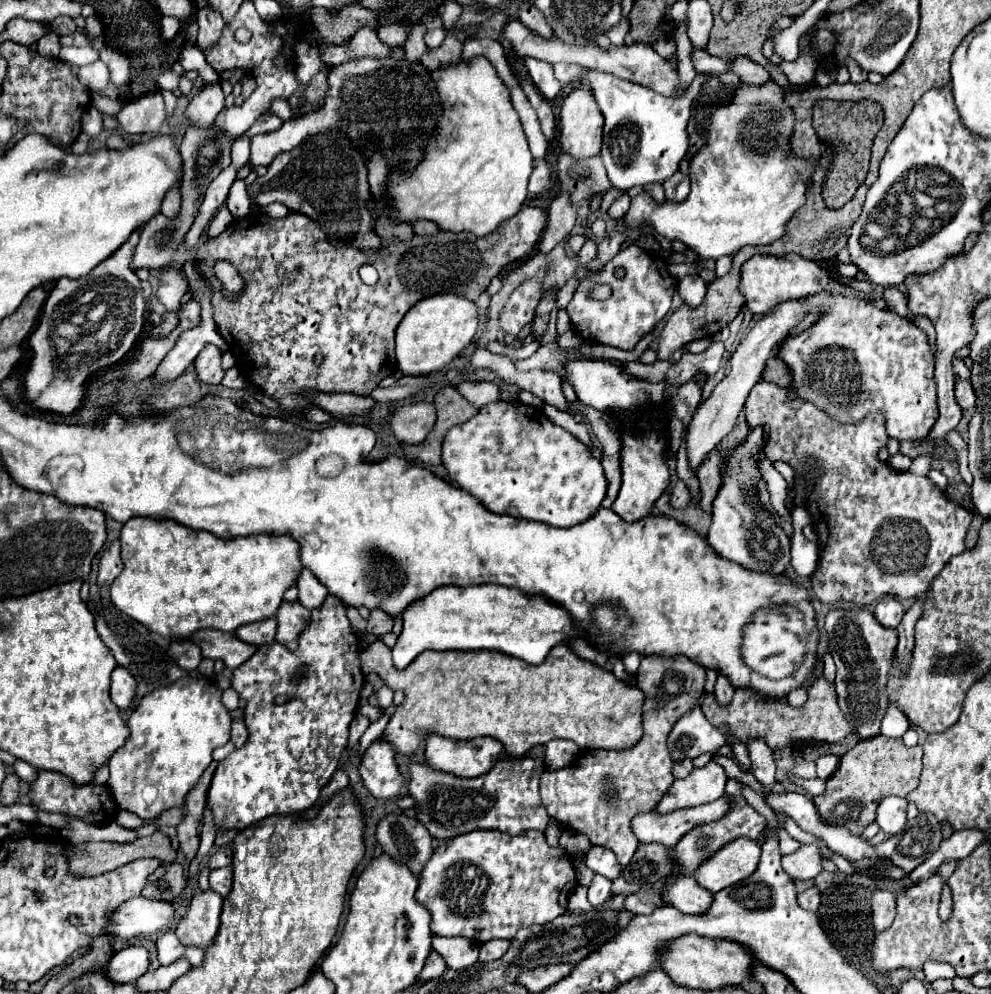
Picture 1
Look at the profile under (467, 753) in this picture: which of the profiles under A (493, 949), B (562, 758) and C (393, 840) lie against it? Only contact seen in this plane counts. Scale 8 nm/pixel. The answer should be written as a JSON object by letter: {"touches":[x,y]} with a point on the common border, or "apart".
{"A":"apart","B":"apart","C":"apart"}

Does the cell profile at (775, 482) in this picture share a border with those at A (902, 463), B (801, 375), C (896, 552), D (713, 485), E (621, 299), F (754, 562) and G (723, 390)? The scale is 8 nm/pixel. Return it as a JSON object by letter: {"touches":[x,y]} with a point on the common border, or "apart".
{"A":"apart","B":"apart","C":{"touches":[766,455]},"D":"apart","E":"apart","F":{"touches":[757,466]},"G":"apart"}

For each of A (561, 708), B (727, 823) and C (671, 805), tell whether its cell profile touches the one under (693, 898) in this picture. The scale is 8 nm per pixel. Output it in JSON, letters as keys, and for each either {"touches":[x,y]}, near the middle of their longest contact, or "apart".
{"A":"apart","B":{"touches":[685,874]},"C":"apart"}

